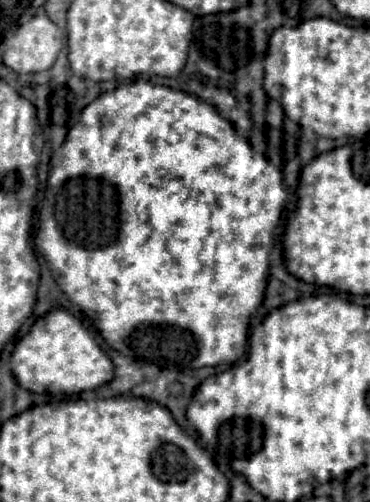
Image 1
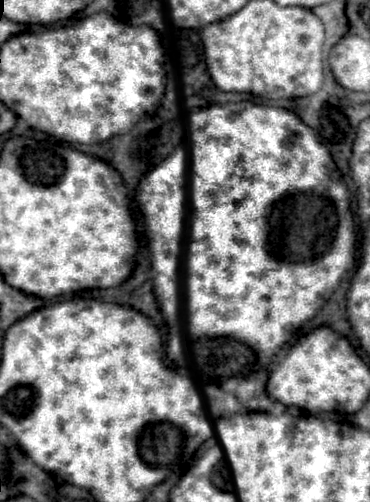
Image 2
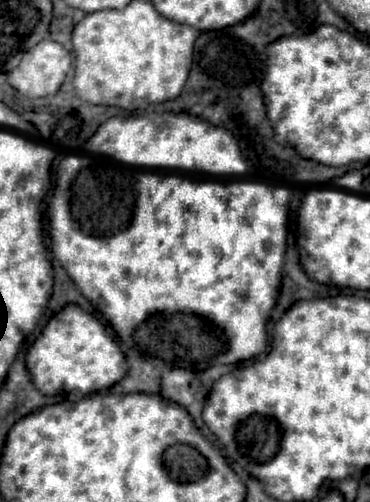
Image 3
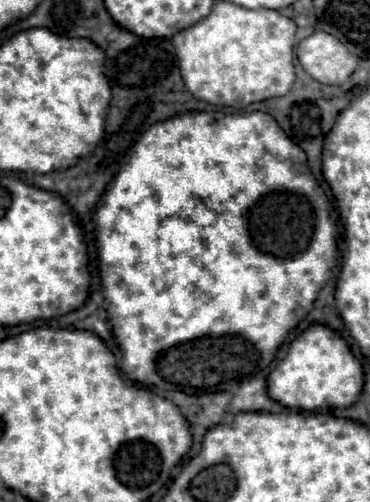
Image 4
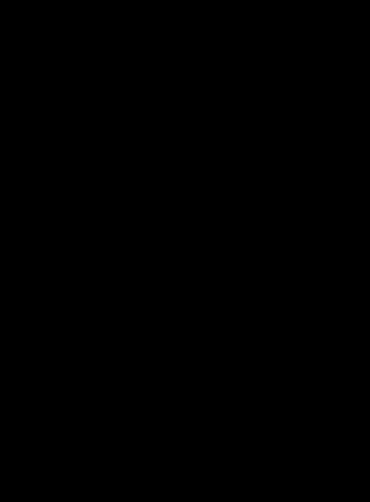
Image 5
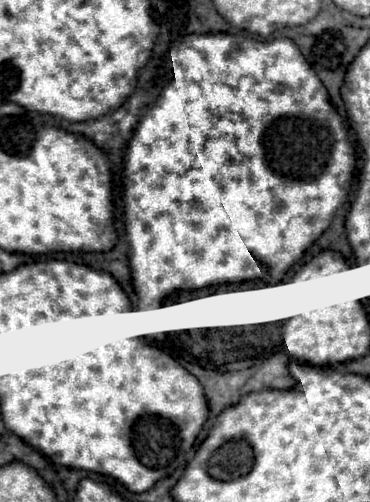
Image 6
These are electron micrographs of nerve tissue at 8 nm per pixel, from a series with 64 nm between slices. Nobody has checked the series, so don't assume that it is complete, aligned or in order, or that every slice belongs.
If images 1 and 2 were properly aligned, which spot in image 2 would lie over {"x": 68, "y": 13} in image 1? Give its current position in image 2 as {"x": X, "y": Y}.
{"x": 322, "y": 34}

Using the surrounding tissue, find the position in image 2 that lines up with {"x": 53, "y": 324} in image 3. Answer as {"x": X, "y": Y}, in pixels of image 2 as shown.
{"x": 345, "y": 343}

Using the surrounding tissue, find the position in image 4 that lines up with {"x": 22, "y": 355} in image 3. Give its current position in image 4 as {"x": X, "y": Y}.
{"x": 368, "y": 371}

